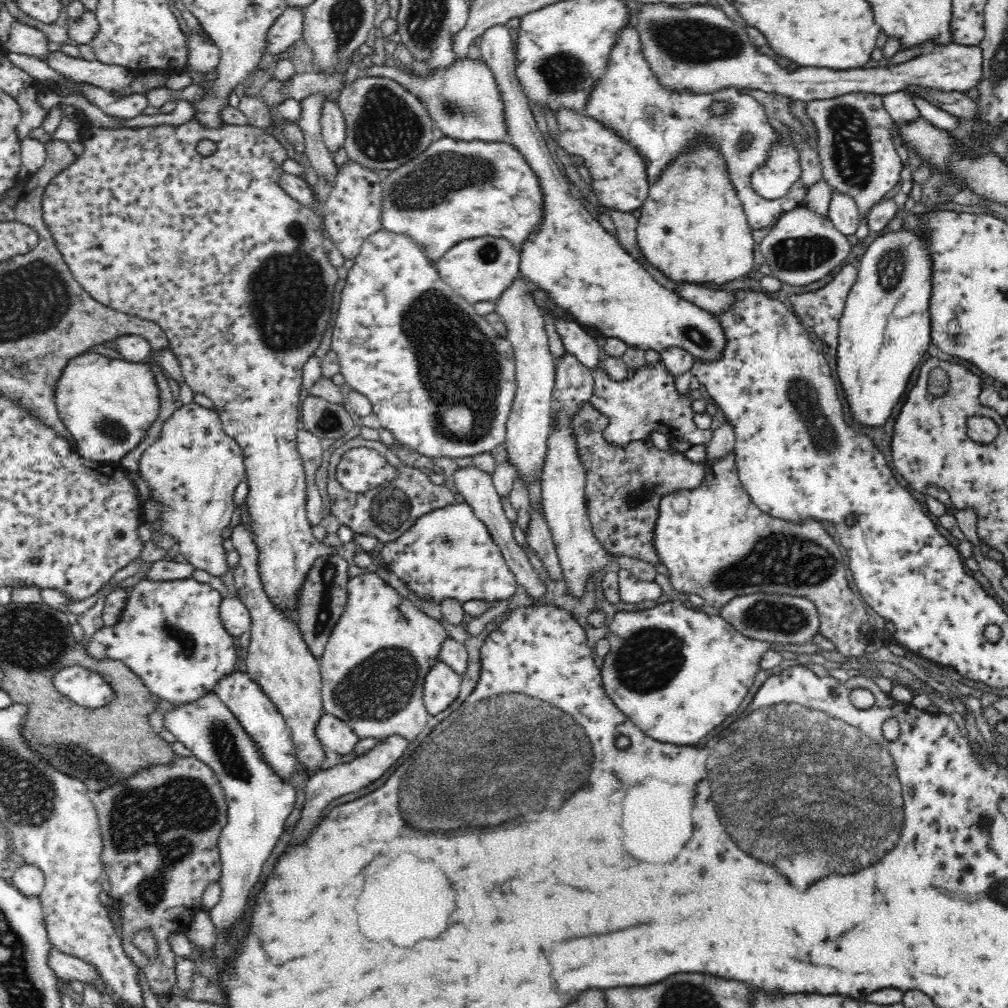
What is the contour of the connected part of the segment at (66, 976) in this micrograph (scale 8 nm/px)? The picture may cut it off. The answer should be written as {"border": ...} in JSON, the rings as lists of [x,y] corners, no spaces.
{"border":[[[52,946],[46,961],[48,961],[48,967],[56,973],[58,979],[62,979],[64,982],[78,980],[81,983],[93,980],[102,989],[102,993],[105,992],[102,983],[96,978],[96,971],[93,970],[92,966],[88,966],[88,963],[85,963],[84,960],[60,952],[56,947]]]}

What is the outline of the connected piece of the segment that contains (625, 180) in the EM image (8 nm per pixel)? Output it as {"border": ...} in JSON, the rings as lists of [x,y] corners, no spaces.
{"border":[[[562,109],[555,118],[558,146],[571,156],[576,154],[584,158],[583,166],[588,168],[593,192],[601,205],[619,212],[637,213],[644,205],[650,188],[644,159],[628,143],[621,142],[612,131],[608,131],[608,127],[600,126],[586,114],[578,115],[576,111]]]}

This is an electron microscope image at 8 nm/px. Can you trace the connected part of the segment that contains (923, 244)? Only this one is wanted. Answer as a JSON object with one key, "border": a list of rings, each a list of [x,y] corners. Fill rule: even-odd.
{"border":[[[931,210],[918,215],[913,215],[915,222],[911,227],[910,225],[900,224],[900,229],[898,232],[886,229],[884,232],[880,233],[880,236],[868,246],[868,250],[862,256],[860,260],[860,267],[857,272],[856,282],[852,285],[851,291],[846,299],[846,306],[844,308],[843,316],[840,318],[839,322],[839,337],[837,344],[837,374],[840,380],[842,388],[844,388],[845,395],[847,396],[848,406],[851,408],[852,416],[855,416],[856,420],[860,421],[860,424],[864,424],[865,427],[870,426],[882,426],[892,408],[896,406],[896,402],[900,400],[900,396],[906,392],[906,386],[908,386],[908,380],[914,372],[914,368],[922,362],[924,354],[928,352],[928,346],[931,342],[931,332],[932,332],[932,316],[931,316],[931,296],[932,290],[934,290],[934,254],[935,250],[932,250],[932,235],[933,229],[931,228],[931,216],[936,215],[939,212],[944,212],[944,210]]]}

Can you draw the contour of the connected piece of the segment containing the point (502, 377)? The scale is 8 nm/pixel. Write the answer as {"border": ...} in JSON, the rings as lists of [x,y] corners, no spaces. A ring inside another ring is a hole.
{"border":[[[385,229],[380,230],[364,242],[363,248],[354,259],[353,267],[348,270],[346,284],[341,293],[331,342],[331,349],[337,354],[339,360],[340,374],[351,390],[370,400],[373,413],[378,416],[381,426],[390,430],[397,442],[428,458],[474,457],[481,453],[490,453],[504,443],[508,417],[517,389],[513,350],[507,337],[501,337],[485,317],[476,313],[470,302],[458,296],[440,278],[433,261],[428,260],[423,250],[412,238]]]}

